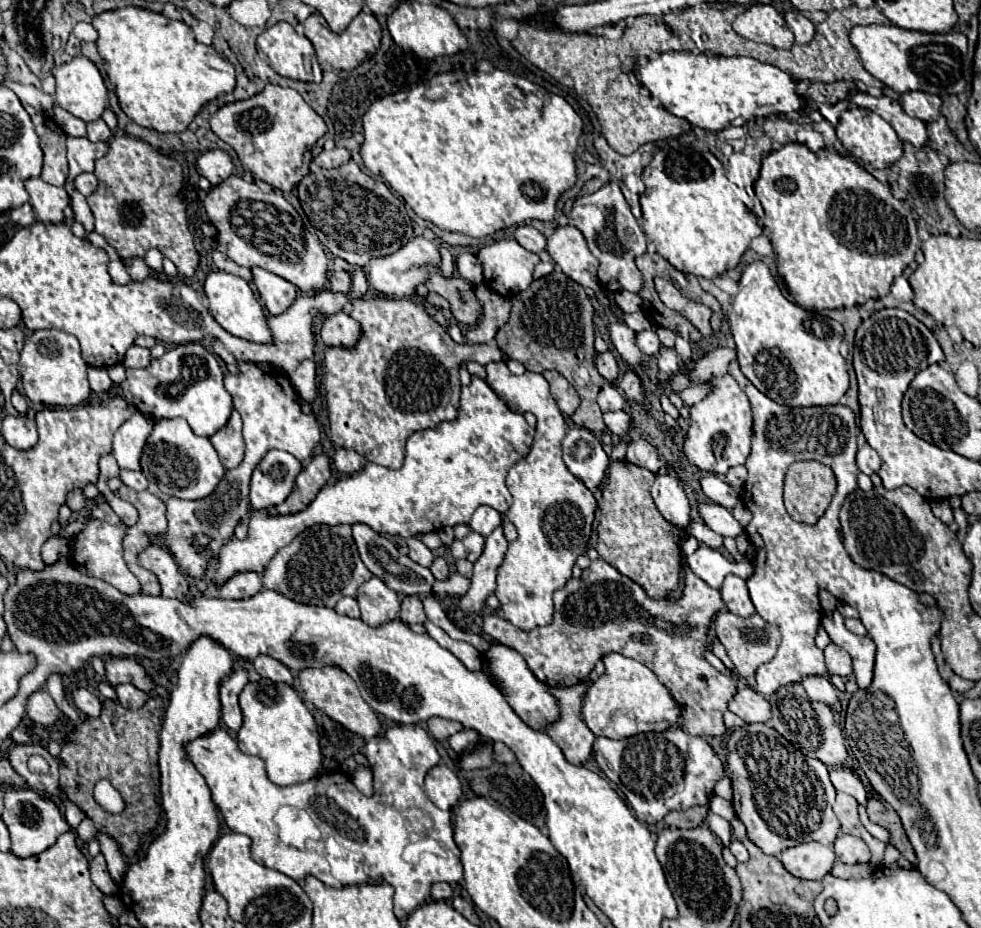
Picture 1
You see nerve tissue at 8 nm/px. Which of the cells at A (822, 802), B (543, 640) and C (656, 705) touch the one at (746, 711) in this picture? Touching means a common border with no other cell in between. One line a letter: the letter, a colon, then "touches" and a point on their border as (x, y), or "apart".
A: touches (757, 722)
B: touches (731, 697)
C: apart

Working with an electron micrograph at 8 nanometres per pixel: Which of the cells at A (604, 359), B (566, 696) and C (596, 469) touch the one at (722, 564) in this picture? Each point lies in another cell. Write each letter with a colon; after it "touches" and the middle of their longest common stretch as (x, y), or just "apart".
A: apart
B: apart
C: apart

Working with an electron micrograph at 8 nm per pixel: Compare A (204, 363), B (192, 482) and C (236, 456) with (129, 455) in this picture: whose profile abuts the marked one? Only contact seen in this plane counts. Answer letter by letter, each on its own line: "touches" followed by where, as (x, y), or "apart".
A: touches (147, 414)
B: touches (144, 444)
C: apart

